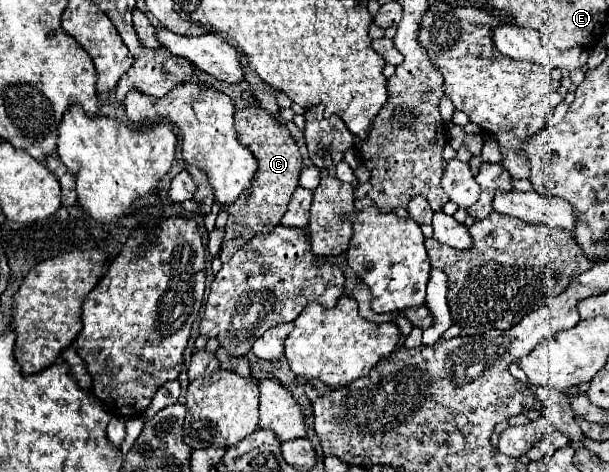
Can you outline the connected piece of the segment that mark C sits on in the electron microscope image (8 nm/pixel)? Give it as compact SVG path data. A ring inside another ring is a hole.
M246 107L234 113L234 127L238 141L246 145L256 161L258 171L252 177L250 183L250 197L246 197L246 203L234 205L228 209L228 225L224 231L224 243L220 249L220 261L226 263L246 243L250 243L256 235L270 233L276 225L280 225L280 219L286 213L288 201L298 187L298 175L302 169L302 157L296 147L296 141L292 139L286 125L278 123L266 109L262 107Z

